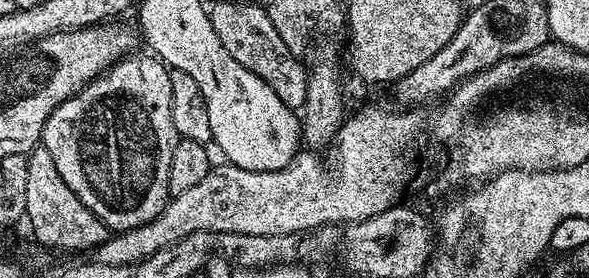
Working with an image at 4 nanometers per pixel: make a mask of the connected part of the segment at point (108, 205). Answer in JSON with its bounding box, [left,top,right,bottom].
[42,55,178,231]

